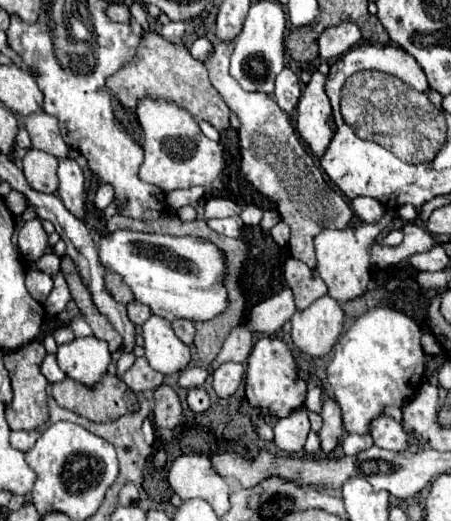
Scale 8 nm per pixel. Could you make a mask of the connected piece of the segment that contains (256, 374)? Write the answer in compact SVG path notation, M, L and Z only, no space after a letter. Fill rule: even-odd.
M260 337L248 357L246 367L246 399L250 407L260 409L272 417L288 417L304 405L306 381L298 377L296 361L290 347L278 337Z

